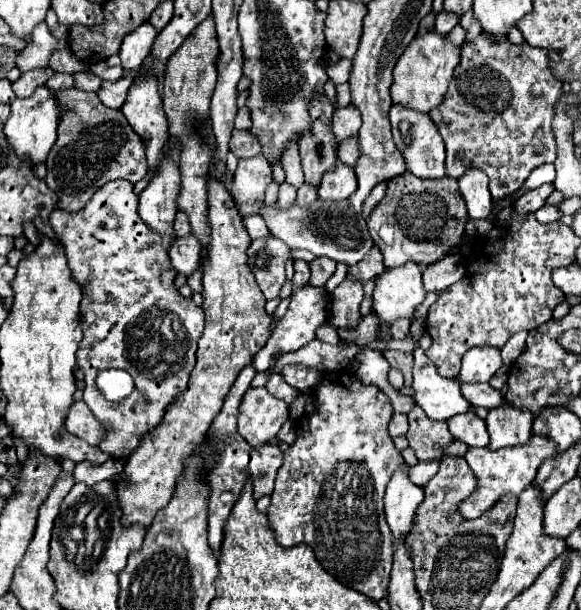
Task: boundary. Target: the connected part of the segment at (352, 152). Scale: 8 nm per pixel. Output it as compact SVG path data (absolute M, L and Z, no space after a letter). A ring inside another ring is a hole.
M356 136L350 138L350 142L344 142L342 146L338 146L338 158L340 158L346 166L354 168L356 162L358 162L358 156L360 156L360 146L358 146L358 138L356 138Z

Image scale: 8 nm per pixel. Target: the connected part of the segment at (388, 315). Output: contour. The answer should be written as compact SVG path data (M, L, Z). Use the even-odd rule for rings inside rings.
M414 262L388 268L378 276L372 296L372 310L382 324L392 326L400 318L412 320L418 306L426 298L426 290L422 286L422 268Z

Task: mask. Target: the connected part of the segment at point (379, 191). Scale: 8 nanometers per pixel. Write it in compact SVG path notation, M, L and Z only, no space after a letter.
M385 181L379 183L374 187L372 192L370 193L370 196L368 196L366 202L364 203L364 210L362 212L362 217L365 220L369 217L370 212L373 210L374 206L376 206L376 204L380 202L380 200L382 200L382 198L385 196L386 190L387 190L387 183Z

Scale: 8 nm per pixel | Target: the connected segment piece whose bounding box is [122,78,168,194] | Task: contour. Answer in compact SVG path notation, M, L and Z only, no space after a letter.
M148 78L144 82L134 82L130 86L128 98L126 98L124 106L122 106L122 114L126 116L126 120L130 122L130 126L134 128L134 132L142 138L142 142L146 146L149 171L144 180L134 184L134 192L142 194L144 188L150 184L150 178L156 173L162 156L162 147L166 144L166 140L168 140L168 120L166 120L166 114L162 110L162 98L158 94L158 82L154 78Z

